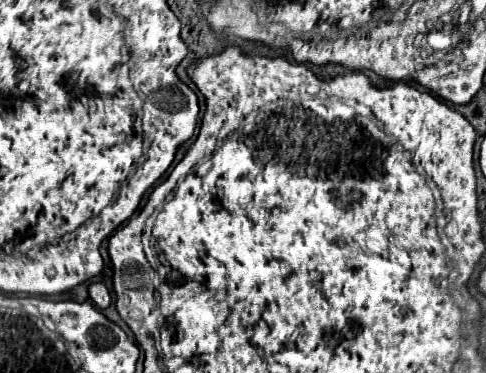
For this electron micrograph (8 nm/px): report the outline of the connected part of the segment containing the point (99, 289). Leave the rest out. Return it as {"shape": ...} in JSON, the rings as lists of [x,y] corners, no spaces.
{"shape":[[[91,284],[89,286],[89,296],[101,310],[111,304],[111,296],[109,296],[109,290],[105,288],[105,284]]]}

